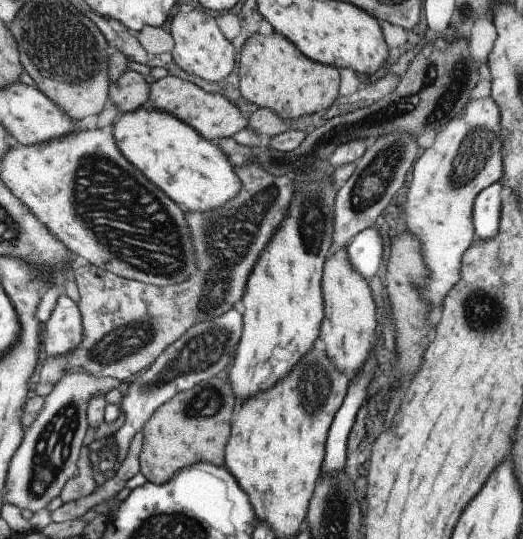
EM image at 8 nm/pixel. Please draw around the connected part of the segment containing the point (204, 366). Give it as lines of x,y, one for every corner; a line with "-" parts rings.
234,307
223,312
219,317
210,313
206,319
196,321
176,342
173,342
160,353
160,356
150,365
148,370
139,372
138,377
128,390
126,397
121,400
126,420
124,425
114,435
117,445
117,462
110,470
101,473
105,480
116,475
126,460
131,442
138,431
148,422
152,413
161,404
176,396
179,392
190,390
196,384
207,378
223,374
235,358
237,346
243,333
243,314

